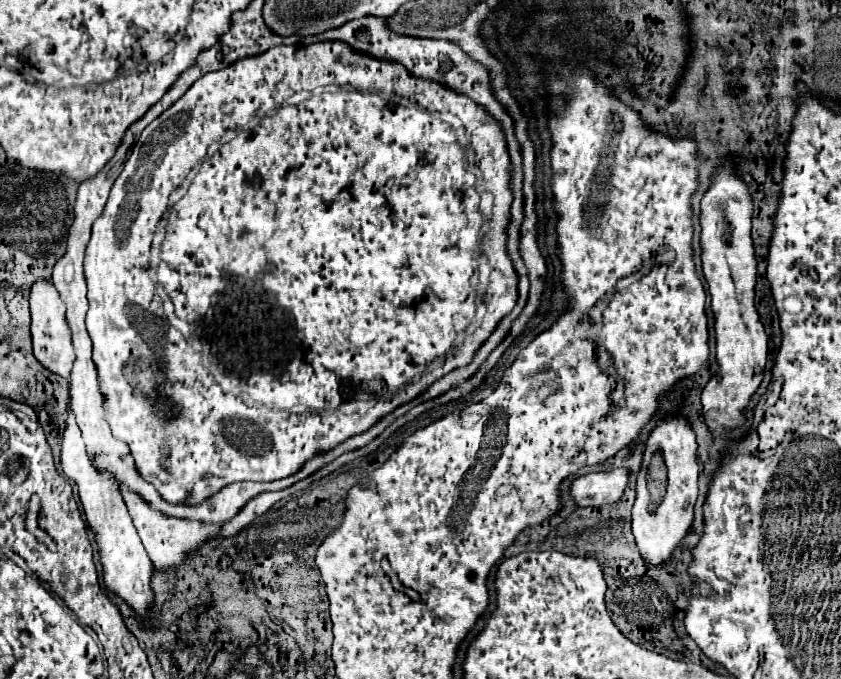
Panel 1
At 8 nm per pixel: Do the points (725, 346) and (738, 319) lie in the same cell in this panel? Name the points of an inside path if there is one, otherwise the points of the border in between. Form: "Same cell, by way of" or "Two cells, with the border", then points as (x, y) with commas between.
Same cell, by way of (735, 334)

